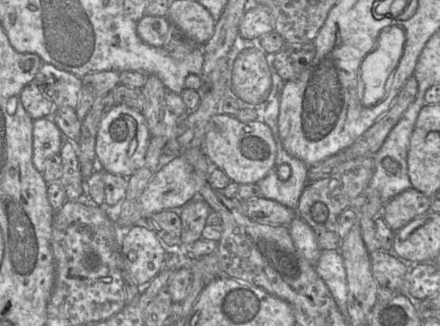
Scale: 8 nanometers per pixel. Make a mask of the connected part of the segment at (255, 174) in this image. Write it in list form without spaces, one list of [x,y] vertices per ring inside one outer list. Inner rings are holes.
[[[218,114],[209,120],[202,150],[212,166],[220,168],[232,182],[257,183],[273,168],[276,159],[276,143],[270,128],[260,121],[241,122],[234,116]]]

